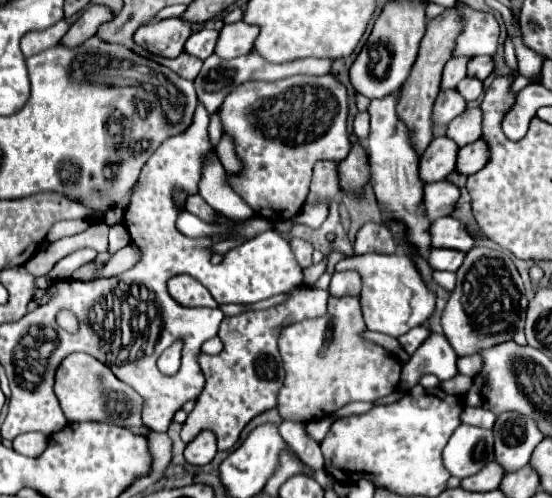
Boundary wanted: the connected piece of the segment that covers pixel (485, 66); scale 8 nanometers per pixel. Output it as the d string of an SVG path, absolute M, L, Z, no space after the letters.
M474 56L468 62L468 72L466 76L470 78L478 78L478 80L486 80L486 76L492 72L492 58L490 56Z

